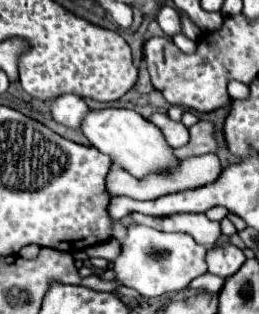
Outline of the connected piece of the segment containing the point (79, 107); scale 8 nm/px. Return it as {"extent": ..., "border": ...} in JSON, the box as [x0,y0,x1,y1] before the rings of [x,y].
{"extent":[50,95,90,129],"border":[[[60,95],[50,105],[52,119],[56,123],[72,127],[72,129],[78,129],[78,125],[82,123],[82,117],[88,111],[90,111],[88,105],[78,95]]]}

